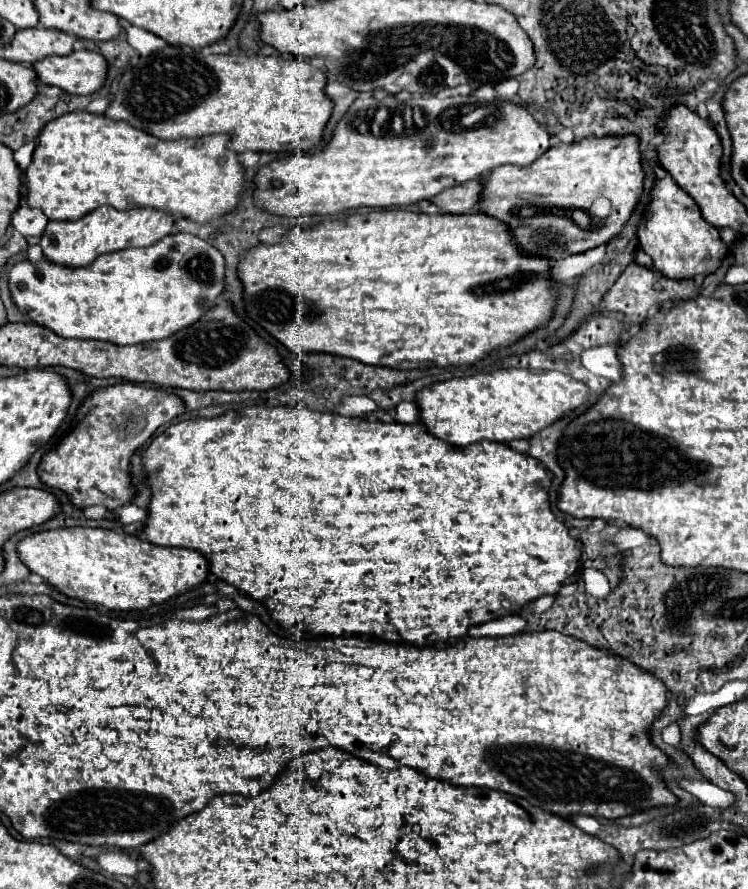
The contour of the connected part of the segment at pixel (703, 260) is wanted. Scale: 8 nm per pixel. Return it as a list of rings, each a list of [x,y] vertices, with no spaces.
[[[669,174],[655,180],[651,200],[641,224],[637,226],[637,238],[645,254],[651,256],[655,270],[675,280],[693,278],[697,274],[707,276],[715,272],[727,256],[727,246],[721,242],[717,228],[705,222],[699,206],[673,182]]]

